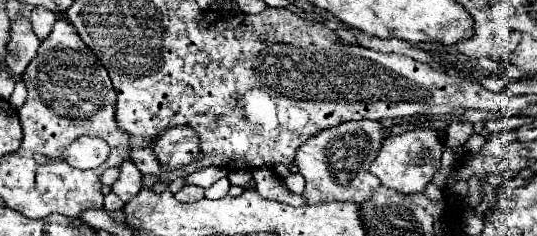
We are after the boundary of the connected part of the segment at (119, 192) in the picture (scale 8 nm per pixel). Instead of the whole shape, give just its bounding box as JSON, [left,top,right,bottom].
[113,161,143,203]

